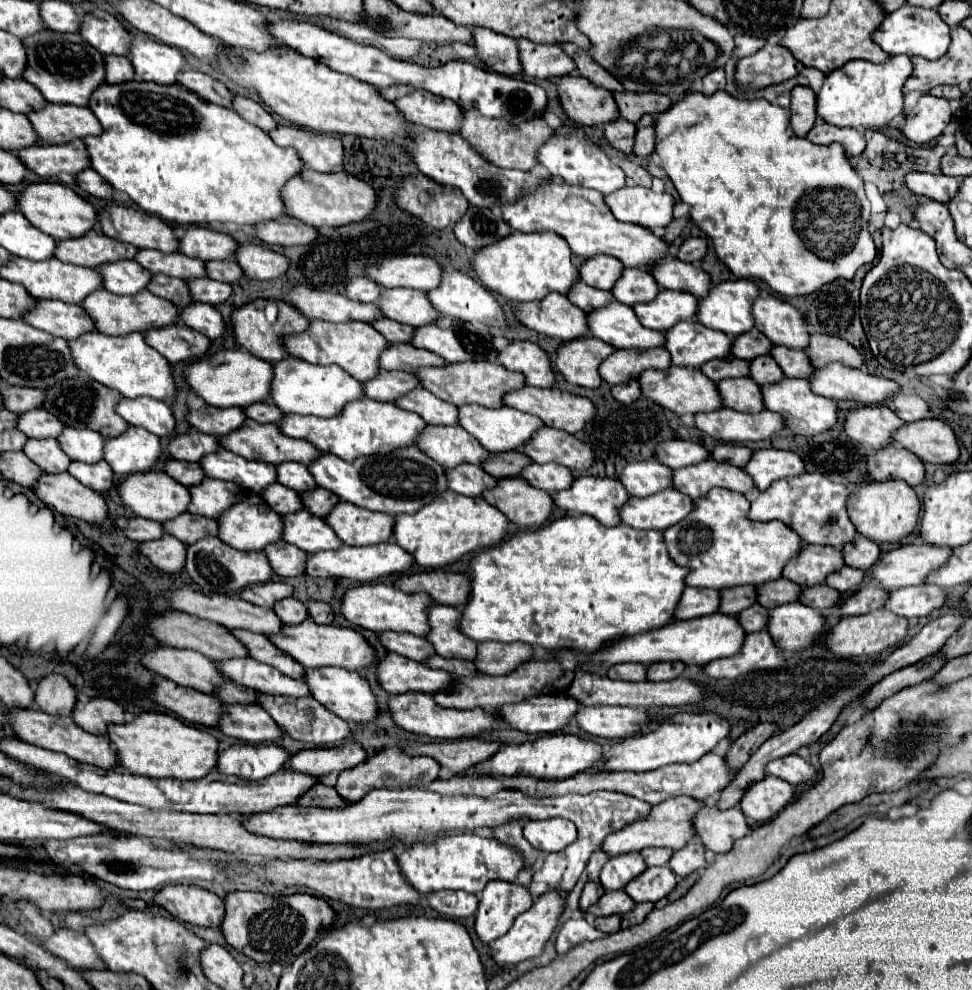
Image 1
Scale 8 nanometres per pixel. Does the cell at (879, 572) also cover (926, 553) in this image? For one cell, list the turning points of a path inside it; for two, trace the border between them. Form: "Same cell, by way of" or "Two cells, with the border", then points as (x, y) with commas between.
Same cell, by way of (903, 569)

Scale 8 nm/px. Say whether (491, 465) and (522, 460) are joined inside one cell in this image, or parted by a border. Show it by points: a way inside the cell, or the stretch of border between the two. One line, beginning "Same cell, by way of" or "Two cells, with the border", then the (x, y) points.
Same cell, by way of (510, 468)

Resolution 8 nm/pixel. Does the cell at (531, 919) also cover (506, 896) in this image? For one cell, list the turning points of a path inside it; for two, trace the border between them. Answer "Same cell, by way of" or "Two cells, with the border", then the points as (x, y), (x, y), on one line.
Two cells, with the border (489, 945), (489, 943), (492, 943), (496, 938), (503, 936), (510, 930), (514, 920), (532, 907), (535, 897)

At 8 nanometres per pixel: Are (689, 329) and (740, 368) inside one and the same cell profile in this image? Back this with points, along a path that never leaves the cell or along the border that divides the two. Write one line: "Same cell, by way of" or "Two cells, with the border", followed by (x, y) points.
Two cells, with the border (701, 369), (701, 367), (704, 367), (704, 364), (711, 363), (712, 360), (727, 359), (727, 357), (731, 355)

